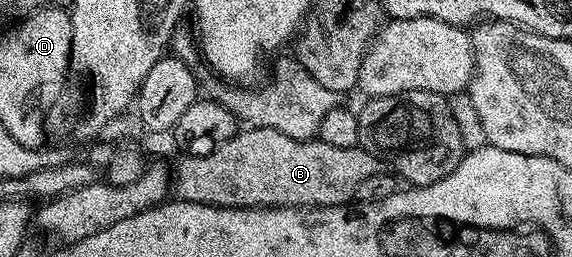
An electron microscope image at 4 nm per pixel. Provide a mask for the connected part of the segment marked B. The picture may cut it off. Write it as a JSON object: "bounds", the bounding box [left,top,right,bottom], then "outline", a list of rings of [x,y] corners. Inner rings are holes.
{"bounds":[172,127,383,209],"outline":[[[252,127],[239,131],[221,145],[213,145],[208,151],[189,156],[193,157],[179,162],[175,167],[172,166],[172,192],[186,201],[236,209],[255,209],[275,205],[290,207],[344,205],[356,198],[357,188],[359,183],[363,183],[363,179],[371,179],[371,175],[382,172],[383,169],[383,161],[378,154],[371,153],[357,145],[331,147],[331,143],[323,143],[319,139],[300,141],[283,135],[283,131]]]}

